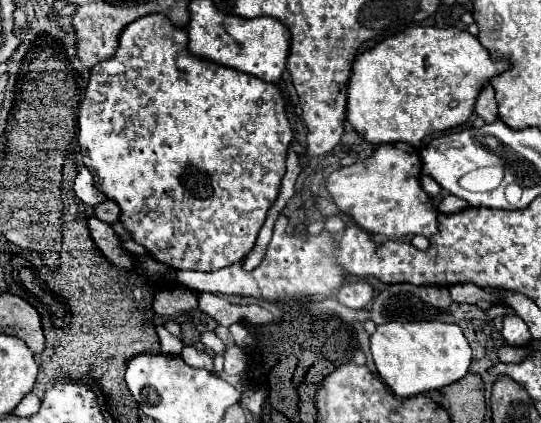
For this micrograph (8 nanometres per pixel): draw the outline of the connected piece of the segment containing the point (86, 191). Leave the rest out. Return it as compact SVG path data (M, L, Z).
M81 167L75 175L75 185L73 185L73 191L75 195L85 203L85 205L91 205L95 207L97 203L103 203L105 201L105 195L101 195L101 191L97 191L95 183L93 183L93 175L87 167Z

